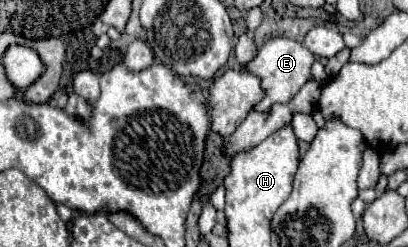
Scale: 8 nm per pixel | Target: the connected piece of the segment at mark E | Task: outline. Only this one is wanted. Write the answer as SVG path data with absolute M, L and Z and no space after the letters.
M275 37L267 41L257 57L245 67L249 73L261 77L261 85L265 87L265 97L261 103L257 103L257 111L267 111L273 103L287 103L309 79L311 79L311 65L315 61L315 55L305 49L301 43L289 39L289 37Z

